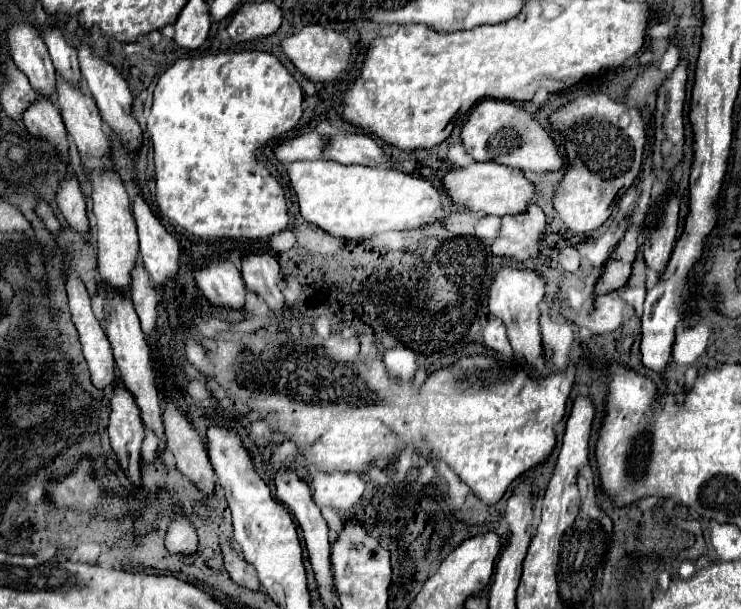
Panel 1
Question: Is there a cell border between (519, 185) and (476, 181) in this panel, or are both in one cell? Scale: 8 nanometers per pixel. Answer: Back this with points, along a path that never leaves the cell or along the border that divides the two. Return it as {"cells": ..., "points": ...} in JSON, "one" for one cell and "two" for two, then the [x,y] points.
{"cells":"one","points":[[497,190]]}

